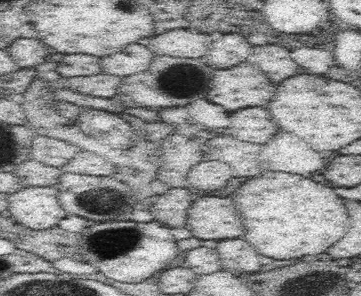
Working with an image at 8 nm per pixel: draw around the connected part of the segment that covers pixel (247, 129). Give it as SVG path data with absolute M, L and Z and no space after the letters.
M246 107L236 110L230 115L231 125L226 131L230 131L232 138L242 143L268 143L276 133L278 127L274 127L274 121L270 119L268 111L262 107Z

